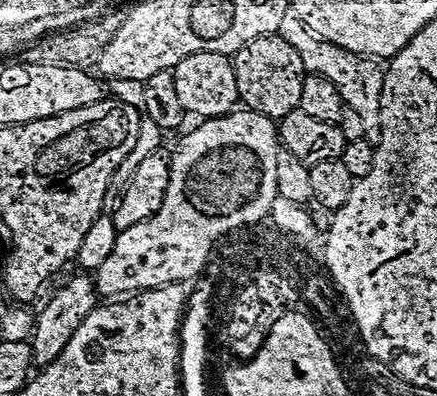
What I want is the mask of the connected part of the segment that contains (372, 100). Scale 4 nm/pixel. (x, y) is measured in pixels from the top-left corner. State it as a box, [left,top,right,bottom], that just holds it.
[278,16,384,138]

